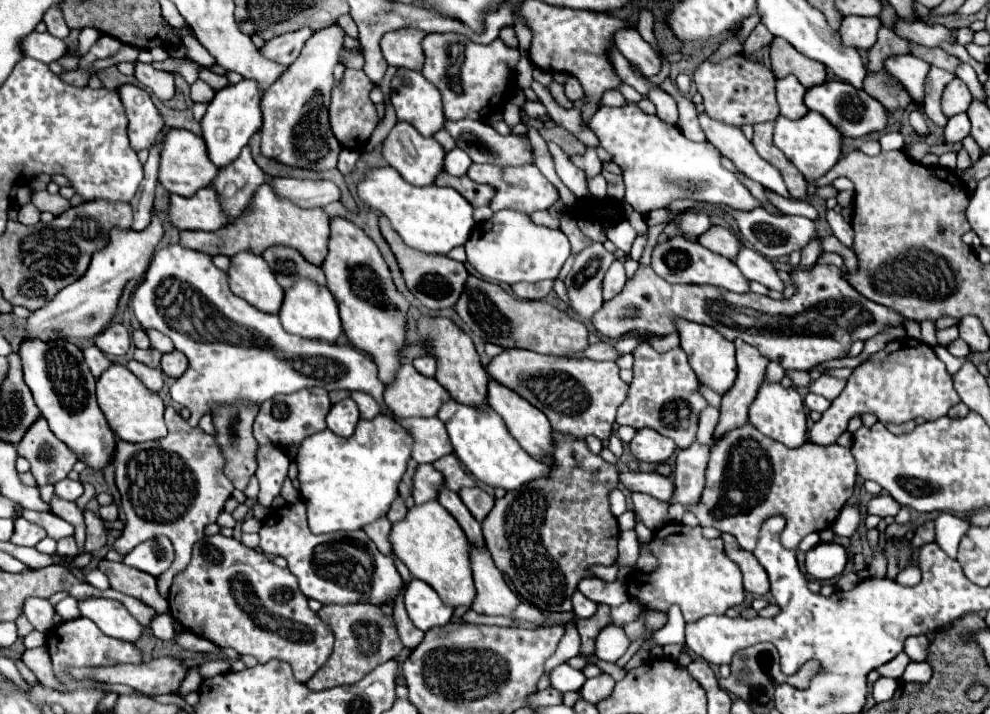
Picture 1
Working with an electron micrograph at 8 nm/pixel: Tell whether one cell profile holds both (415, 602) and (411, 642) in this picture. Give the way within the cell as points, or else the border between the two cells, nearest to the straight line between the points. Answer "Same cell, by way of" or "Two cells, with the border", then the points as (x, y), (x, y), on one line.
Two cells, with the border (406, 585), (404, 604), (408, 616), (425, 633)

